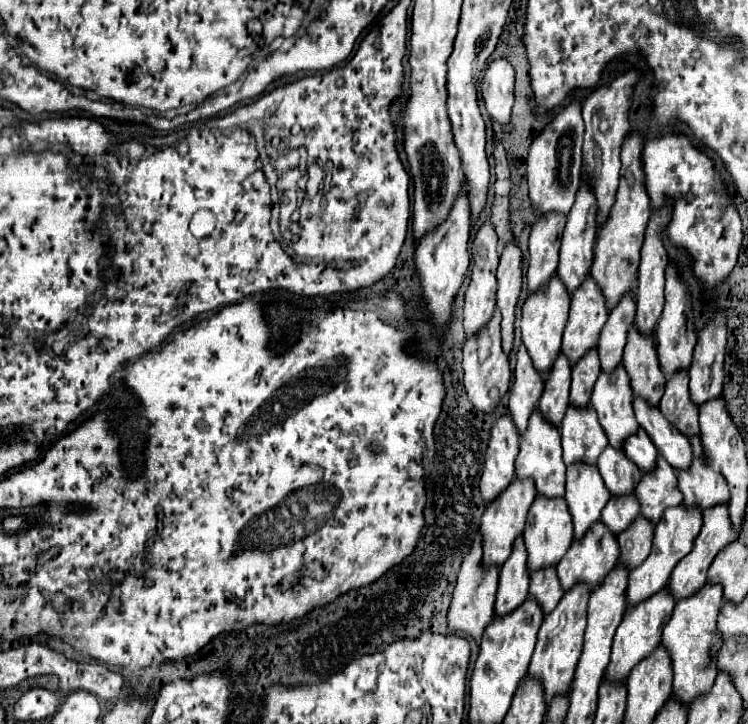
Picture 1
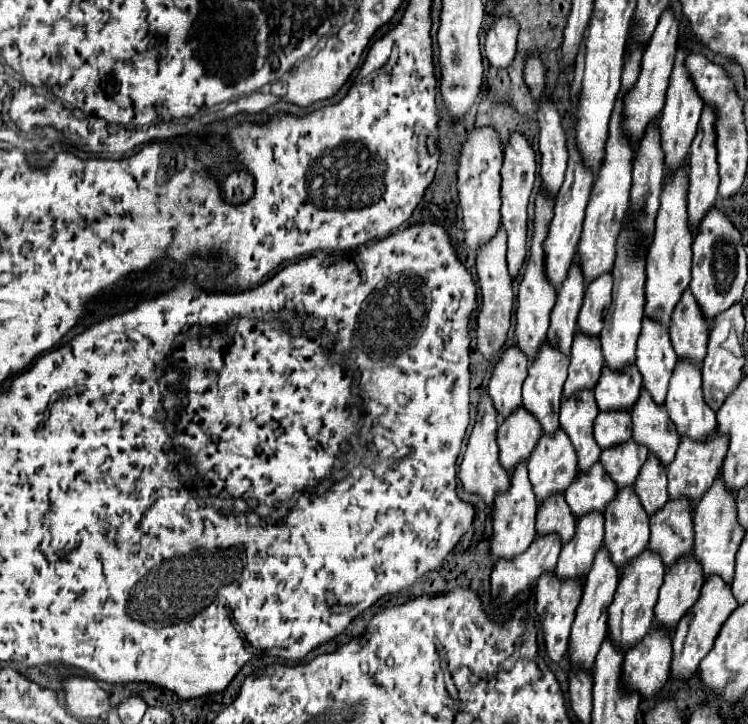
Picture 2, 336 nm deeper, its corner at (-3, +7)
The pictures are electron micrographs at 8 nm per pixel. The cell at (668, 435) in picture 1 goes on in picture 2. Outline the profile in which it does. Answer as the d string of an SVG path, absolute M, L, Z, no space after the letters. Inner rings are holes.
M644 317L636 347L636 365L642 373L642 385L650 391L656 403L664 403L668 379L674 371L676 361L678 355L672 349L668 327Z

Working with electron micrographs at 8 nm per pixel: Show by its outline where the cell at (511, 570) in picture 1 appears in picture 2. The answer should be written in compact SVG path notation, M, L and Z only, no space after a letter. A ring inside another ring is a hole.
M526 461L518 463L510 475L510 487L504 493L498 493L494 499L494 535L492 535L492 557L516 557L516 553L526 551L528 545L536 539L536 511L538 511L538 499L532 491L532 483L528 479Z

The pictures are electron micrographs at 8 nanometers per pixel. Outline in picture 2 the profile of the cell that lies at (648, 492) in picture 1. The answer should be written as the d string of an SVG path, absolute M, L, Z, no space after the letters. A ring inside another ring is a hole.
M644 389L636 401L636 407L632 407L632 425L636 443L646 445L664 465L674 459L680 445L678 431L668 417L666 407L658 405Z

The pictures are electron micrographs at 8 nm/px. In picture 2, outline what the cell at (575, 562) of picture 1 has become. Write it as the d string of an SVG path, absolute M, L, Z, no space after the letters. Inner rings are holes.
M600 461L594 463L590 471L578 471L568 491L564 491L564 497L576 517L588 511L604 511L614 495L616 483L612 483Z

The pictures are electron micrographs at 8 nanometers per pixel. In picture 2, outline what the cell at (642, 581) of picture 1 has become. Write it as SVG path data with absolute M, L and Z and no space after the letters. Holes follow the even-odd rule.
M718 429L702 441L696 439L688 439L686 435L680 439L680 447L676 451L674 461L668 465L668 493L670 497L688 497L692 503L696 503L706 491L708 487L714 483L714 479L720 473L720 467L724 463L724 455L728 449L728 435L720 435Z

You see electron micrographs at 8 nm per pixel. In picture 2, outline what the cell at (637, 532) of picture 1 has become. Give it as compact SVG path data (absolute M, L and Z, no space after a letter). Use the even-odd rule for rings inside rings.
M648 455L640 475L634 483L636 495L640 497L648 515L654 515L666 501L668 501L668 481L666 481L666 467L660 465L656 455Z

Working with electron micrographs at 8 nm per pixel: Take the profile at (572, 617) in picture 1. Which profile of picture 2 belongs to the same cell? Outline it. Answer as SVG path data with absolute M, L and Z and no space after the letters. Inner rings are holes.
M590 511L576 521L574 537L562 547L556 573L562 579L584 577L596 555L596 549L604 541L604 515L600 511Z

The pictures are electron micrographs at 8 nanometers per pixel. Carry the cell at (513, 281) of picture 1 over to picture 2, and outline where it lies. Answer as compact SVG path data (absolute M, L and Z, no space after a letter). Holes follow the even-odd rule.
M520 131L512 133L504 147L504 165L502 165L502 225L508 233L508 269L510 275L516 277L522 261L526 257L526 235L528 235L528 199L534 187L534 173L536 173L536 159L534 149L528 137Z

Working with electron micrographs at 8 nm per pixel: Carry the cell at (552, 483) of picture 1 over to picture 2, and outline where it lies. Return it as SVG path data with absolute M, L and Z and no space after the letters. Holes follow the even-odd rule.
M548 339L540 345L532 365L528 367L528 377L524 381L524 389L522 389L522 405L524 409L528 409L532 415L536 415L536 419L540 421L544 433L552 433L558 429L558 409L560 409L560 399L562 399L562 387L564 387L564 379L566 379L566 371L568 371L568 355L564 355L560 349L552 347L548 343Z

